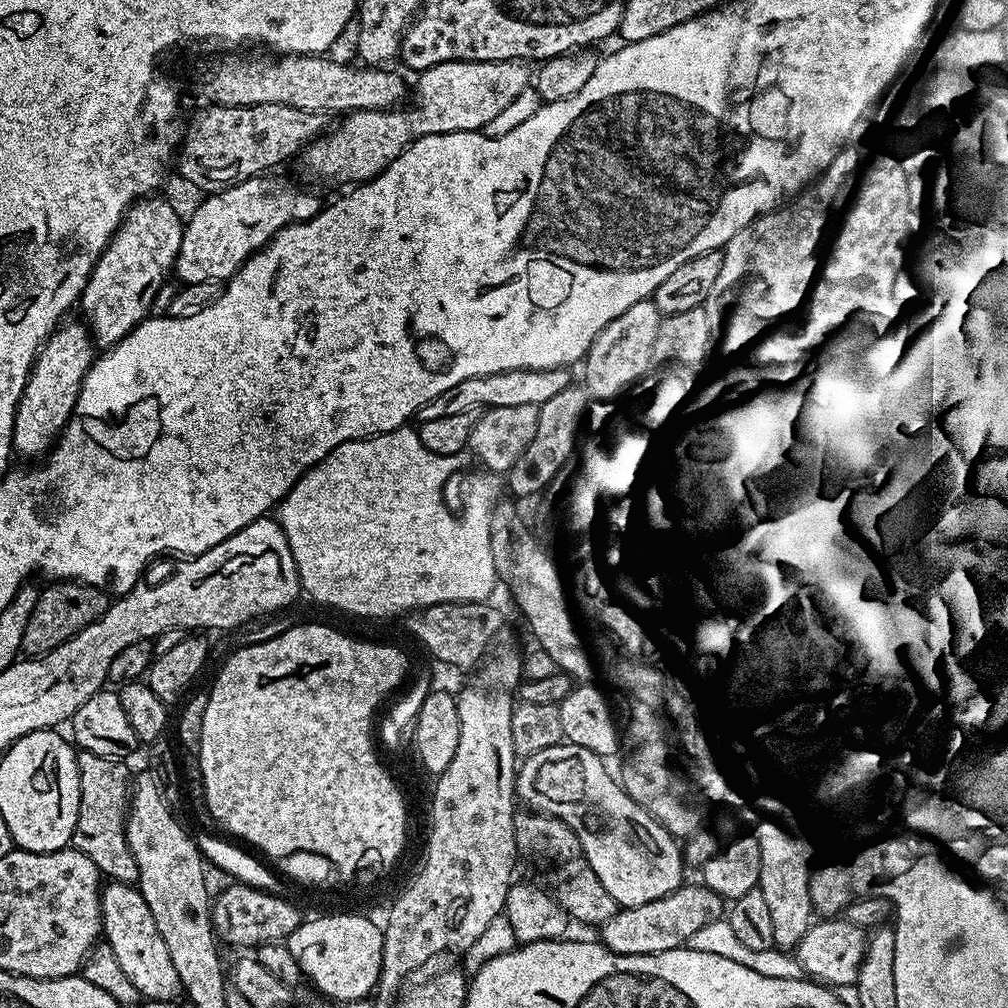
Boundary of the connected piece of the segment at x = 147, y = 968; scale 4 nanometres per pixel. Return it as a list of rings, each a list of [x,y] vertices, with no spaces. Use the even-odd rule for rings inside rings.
[[[105,883],[100,893],[100,922],[103,939],[114,950],[118,966],[122,966],[126,978],[134,982],[144,1000],[175,1000],[181,995],[178,970],[170,962],[170,950],[162,942],[158,926],[154,926],[154,914],[150,914],[150,906],[146,906],[139,887]]]

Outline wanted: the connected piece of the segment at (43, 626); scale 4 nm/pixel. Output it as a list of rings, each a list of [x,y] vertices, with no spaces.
[[[61,580],[49,583],[49,585],[48,589],[45,587],[41,591],[38,606],[34,606],[34,614],[30,614],[26,634],[22,634],[22,652],[28,658],[44,656],[47,652],[52,652],[58,646],[62,646],[62,642],[74,638],[79,632],[86,630],[86,626],[98,622],[98,618],[102,618],[102,614],[106,614],[110,603],[109,593],[105,592],[103,588],[81,584],[79,580]]]

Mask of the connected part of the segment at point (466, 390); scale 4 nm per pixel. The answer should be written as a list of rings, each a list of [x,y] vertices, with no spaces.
[[[547,368],[541,372],[538,370],[514,370],[513,372],[498,372],[493,376],[466,378],[462,382],[458,382],[458,386],[438,394],[438,398],[426,402],[418,409],[418,416],[420,420],[429,420],[430,418],[446,418],[446,414],[462,414],[462,410],[487,410],[498,406],[539,406],[550,402],[550,398],[554,398],[554,394],[558,394],[558,390],[566,390],[570,387],[568,374],[570,374],[568,368]]]

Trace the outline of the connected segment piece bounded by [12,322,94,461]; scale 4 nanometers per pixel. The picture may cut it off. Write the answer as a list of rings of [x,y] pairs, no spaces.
[[[80,322],[68,323],[61,323],[44,343],[22,390],[12,427],[12,451],[17,457],[25,456],[26,459],[35,461],[55,445],[72,416],[84,376],[92,367],[94,345],[87,327]]]

